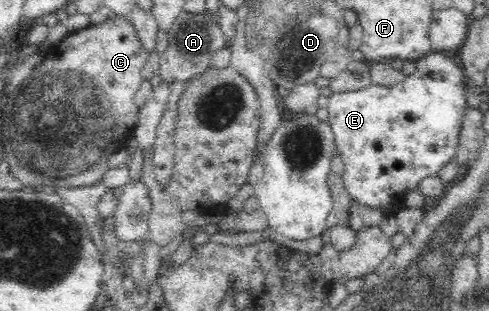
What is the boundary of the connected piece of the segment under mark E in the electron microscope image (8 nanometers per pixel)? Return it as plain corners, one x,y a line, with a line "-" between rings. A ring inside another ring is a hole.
431,51
415,61
417,68
415,72
407,76
402,82
399,82
399,84
395,84
391,87
382,86
381,84
372,84
360,90
334,93
328,98
328,106
326,108
329,111
328,124
332,127
331,130
335,138
336,150
341,156
341,159
343,159
344,173
342,179
344,187
347,189
349,196
361,206
369,206
376,210
382,210
393,204
401,203
401,194
413,192
413,190
418,188
419,182
421,182
423,178
437,176
443,166
456,159
456,151
458,150
460,140
459,130
462,128
463,118
468,108
466,86
469,87
470,84
462,68
457,65
457,62
455,62
451,56
447,56
443,51

